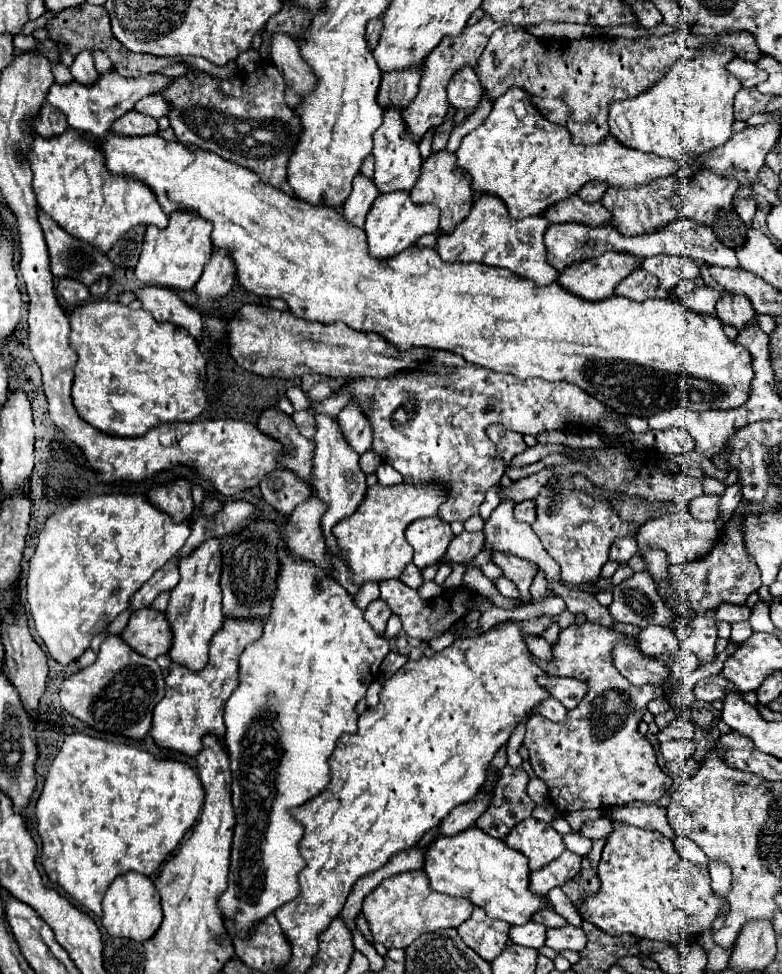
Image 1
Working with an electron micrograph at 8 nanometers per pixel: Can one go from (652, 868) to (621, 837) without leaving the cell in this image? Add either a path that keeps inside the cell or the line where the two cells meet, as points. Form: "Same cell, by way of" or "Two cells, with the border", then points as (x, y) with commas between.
Same cell, by way of (630, 868), (632, 858)

